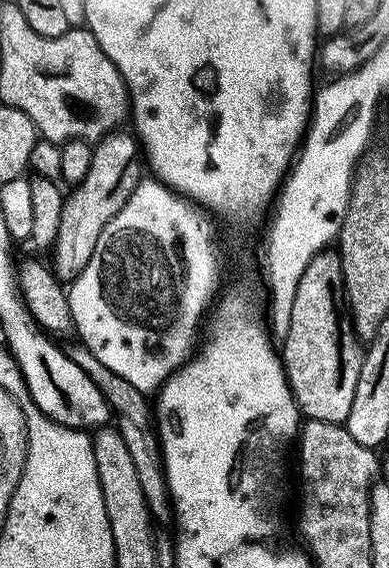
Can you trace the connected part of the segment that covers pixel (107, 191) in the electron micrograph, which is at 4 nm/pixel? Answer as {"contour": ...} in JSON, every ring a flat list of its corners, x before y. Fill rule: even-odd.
{"contour":[[118,132,110,134,93,151,90,171,86,178,72,187,65,200,65,207,59,224,59,236,51,251,55,274,62,283,72,284,91,264,95,248,103,245,105,229,116,223,127,208,131,196,141,189,141,166,143,170,143,151,138,139,132,133]]}

